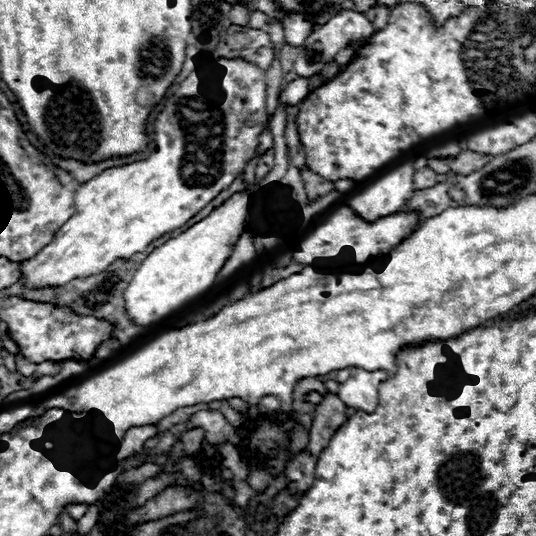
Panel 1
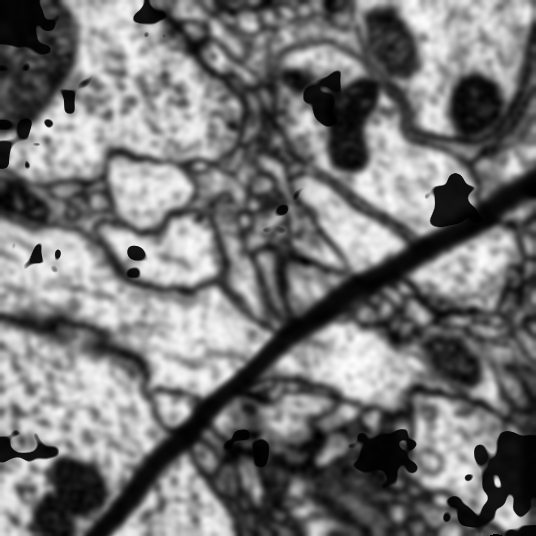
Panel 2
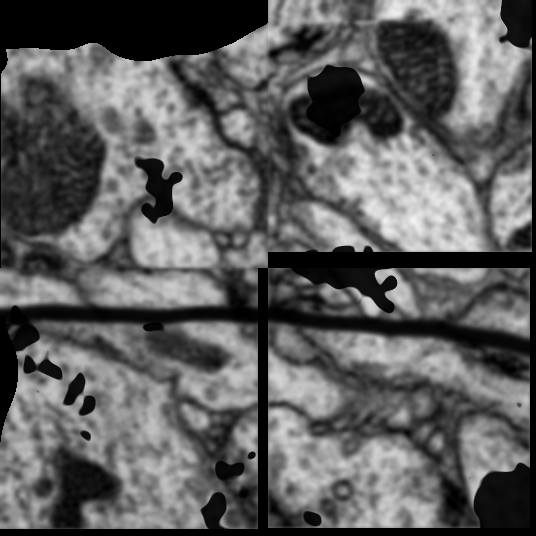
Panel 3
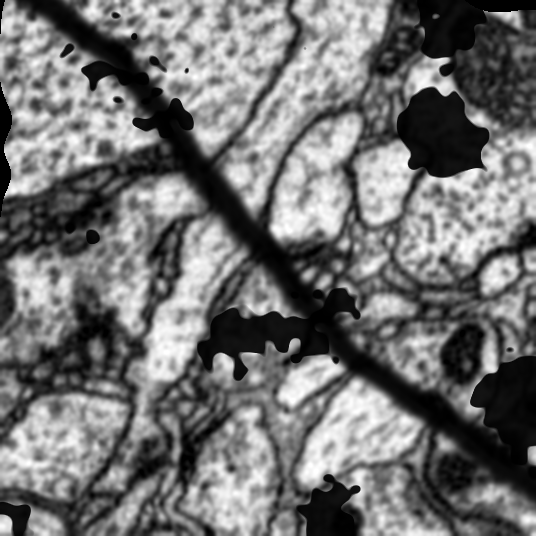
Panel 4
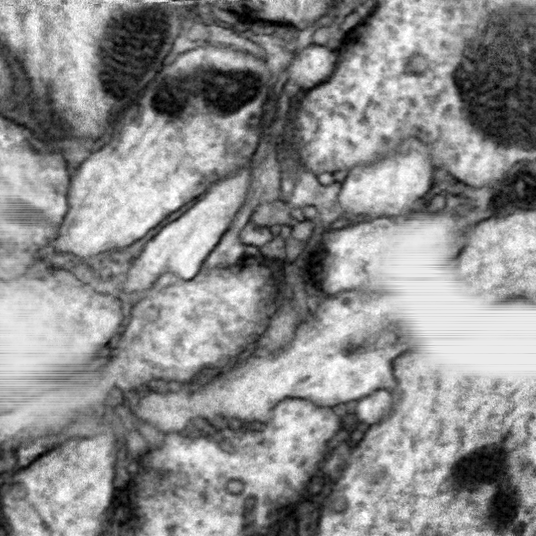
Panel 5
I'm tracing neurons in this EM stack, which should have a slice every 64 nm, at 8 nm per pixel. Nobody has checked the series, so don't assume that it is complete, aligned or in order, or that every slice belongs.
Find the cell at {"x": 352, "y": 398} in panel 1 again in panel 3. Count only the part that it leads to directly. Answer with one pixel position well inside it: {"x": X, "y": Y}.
{"x": 197, "y": 420}

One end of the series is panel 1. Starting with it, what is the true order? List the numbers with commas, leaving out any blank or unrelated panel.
1, 2, 4, 5, 3

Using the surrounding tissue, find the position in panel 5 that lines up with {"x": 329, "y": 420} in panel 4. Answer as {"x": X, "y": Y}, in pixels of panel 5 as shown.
{"x": 107, "y": 245}

